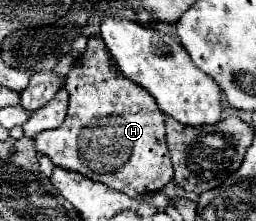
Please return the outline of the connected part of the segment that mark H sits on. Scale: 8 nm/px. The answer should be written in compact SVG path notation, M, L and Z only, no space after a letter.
M101 36L87 40L85 54L75 60L65 78L65 90L69 92L65 122L57 130L37 134L37 154L47 154L55 166L75 170L131 198L161 190L173 180L165 138L165 114L161 114L147 90L141 90L141 86L113 70L111 54L105 50Z

